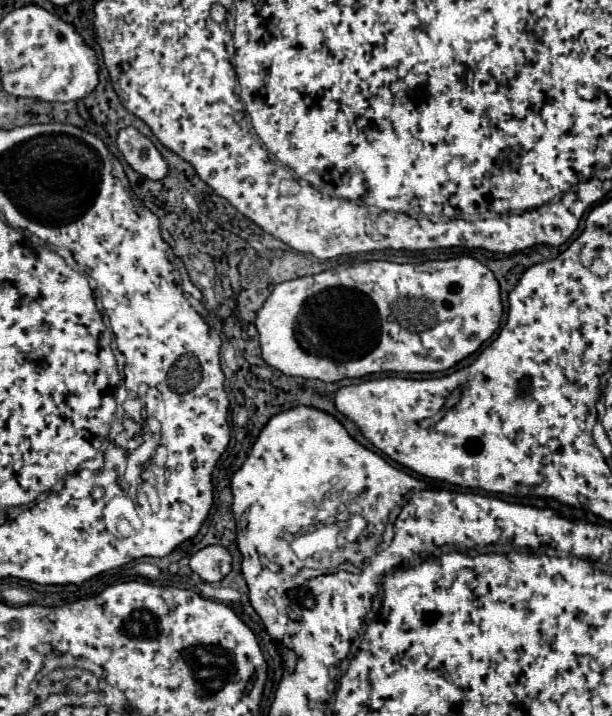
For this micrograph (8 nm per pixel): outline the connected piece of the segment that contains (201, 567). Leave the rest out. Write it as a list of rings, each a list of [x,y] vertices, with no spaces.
[[[206,546],[190,558],[190,568],[206,582],[220,582],[232,570],[232,554],[224,546]]]

